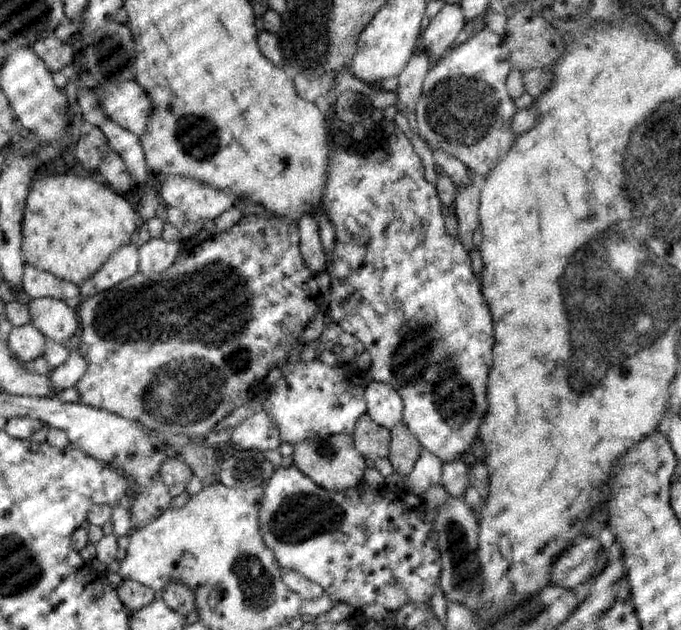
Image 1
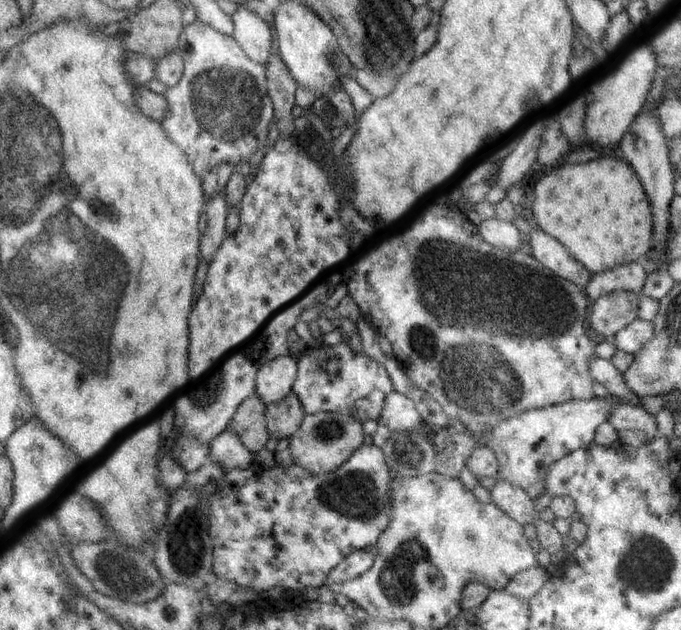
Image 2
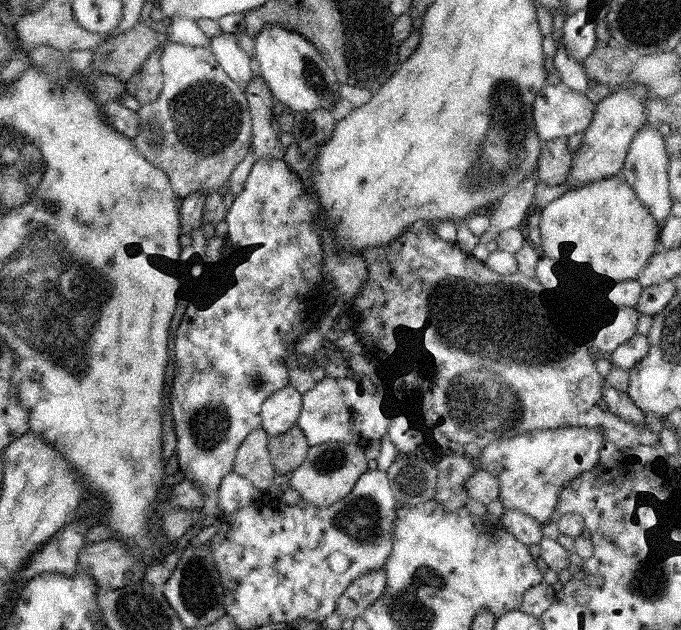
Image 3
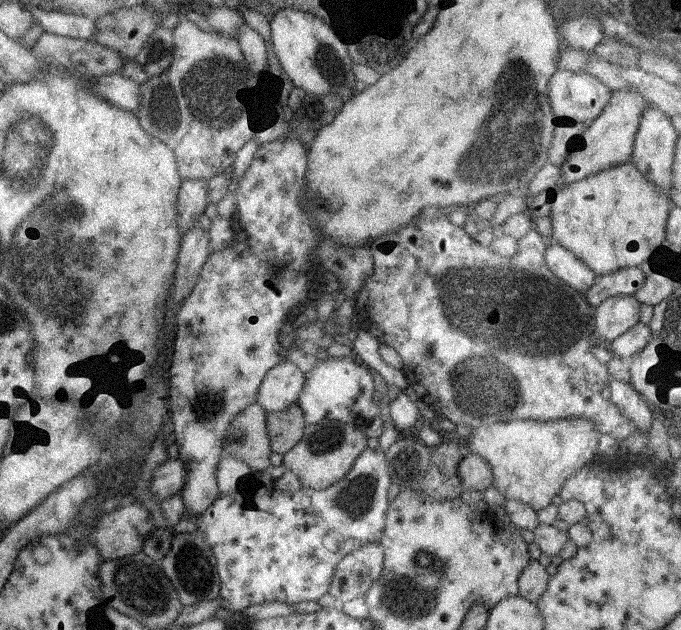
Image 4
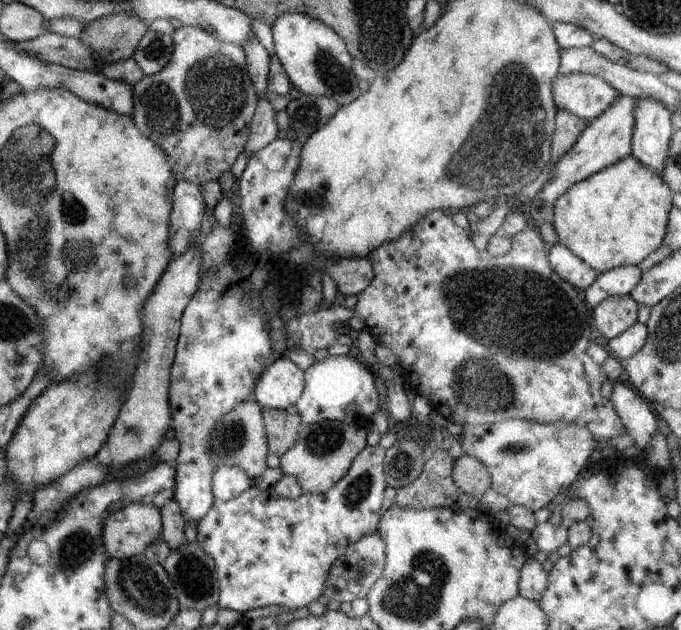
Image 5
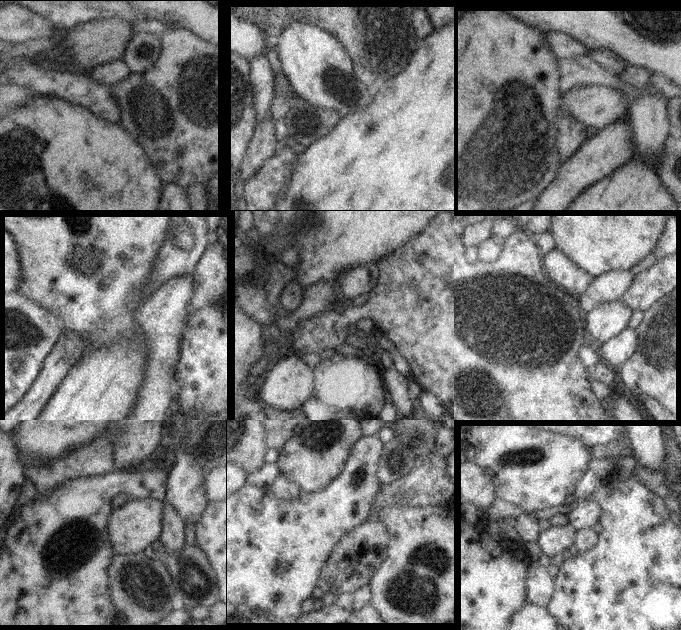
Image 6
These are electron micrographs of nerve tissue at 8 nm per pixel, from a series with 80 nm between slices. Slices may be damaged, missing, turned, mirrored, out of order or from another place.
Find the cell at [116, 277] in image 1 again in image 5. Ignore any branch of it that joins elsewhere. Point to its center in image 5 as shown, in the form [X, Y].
[568, 265]

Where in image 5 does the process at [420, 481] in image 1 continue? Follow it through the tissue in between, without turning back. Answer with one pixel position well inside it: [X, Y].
[227, 482]

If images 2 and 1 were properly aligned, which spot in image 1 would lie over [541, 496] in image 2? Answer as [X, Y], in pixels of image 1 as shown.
[119, 505]

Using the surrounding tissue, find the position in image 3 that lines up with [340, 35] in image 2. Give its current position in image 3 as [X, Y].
[320, 48]

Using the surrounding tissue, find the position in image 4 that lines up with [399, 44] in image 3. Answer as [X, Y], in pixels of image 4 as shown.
[413, 26]

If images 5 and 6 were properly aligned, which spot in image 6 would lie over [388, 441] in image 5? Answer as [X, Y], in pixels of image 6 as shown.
[388, 433]

